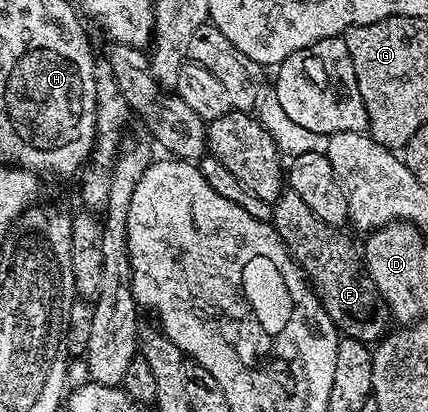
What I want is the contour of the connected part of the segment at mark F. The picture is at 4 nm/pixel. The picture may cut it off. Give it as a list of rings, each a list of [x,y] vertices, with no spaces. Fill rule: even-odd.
[[[283,189],[282,195],[272,205],[274,230],[286,245],[286,251],[293,256],[294,263],[305,274],[306,281],[314,287],[314,293],[321,300],[334,327],[357,342],[377,343],[387,333],[390,310],[366,273],[359,251],[358,254],[354,251],[353,244],[342,235],[339,227],[324,224],[324,220],[320,220],[294,190]]]

